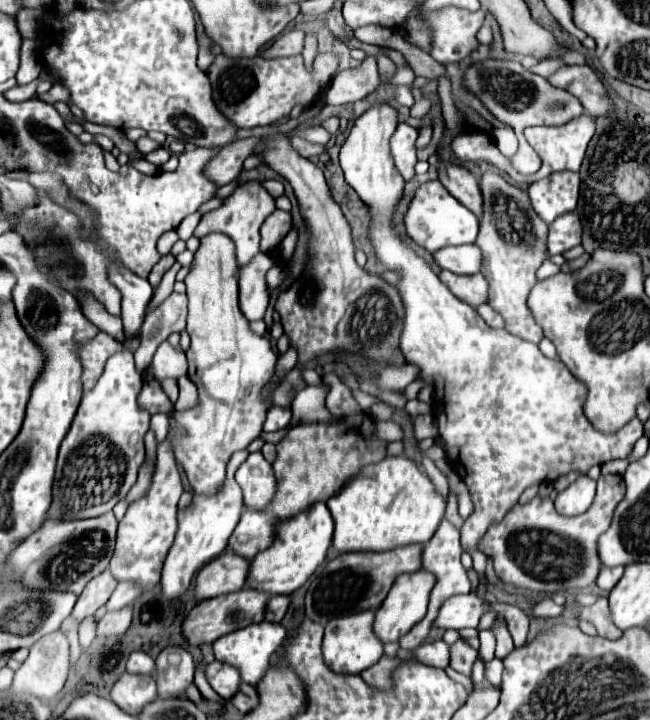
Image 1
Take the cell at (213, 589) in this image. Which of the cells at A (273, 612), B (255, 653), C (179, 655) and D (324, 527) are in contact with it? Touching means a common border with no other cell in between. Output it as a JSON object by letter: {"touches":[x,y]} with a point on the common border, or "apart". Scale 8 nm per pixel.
{"A":"apart","B":"apart","C":"apart","D":{"touches":[249,572]}}

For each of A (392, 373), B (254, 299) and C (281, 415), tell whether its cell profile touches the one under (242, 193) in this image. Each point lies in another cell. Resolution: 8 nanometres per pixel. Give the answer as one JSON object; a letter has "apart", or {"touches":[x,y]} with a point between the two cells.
{"A":"apart","B":{"touches":[250,260]},"C":"apart"}

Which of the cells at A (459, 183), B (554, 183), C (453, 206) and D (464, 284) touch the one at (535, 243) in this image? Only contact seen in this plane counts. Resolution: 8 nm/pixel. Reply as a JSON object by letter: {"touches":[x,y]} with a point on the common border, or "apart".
{"A":{"touches":[482,198]},"B":{"touches":[534,210]},"C":{"touches":[478,231]},"D":{"touches":[487,284]}}

